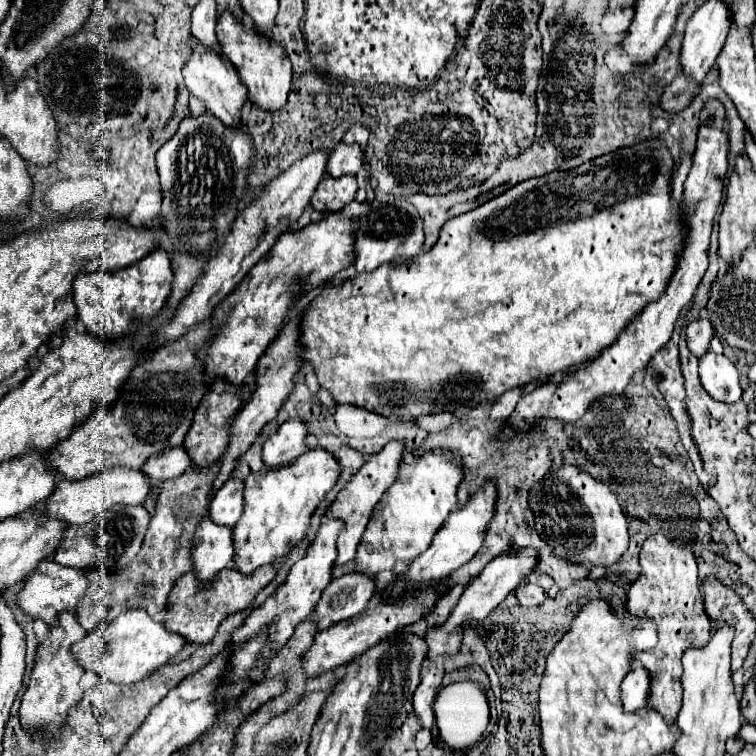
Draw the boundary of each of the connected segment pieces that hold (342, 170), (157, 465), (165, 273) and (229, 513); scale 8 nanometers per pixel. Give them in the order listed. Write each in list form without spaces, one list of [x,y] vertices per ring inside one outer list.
[[[339,143],[335,145],[333,153],[329,155],[329,163],[327,163],[327,173],[333,177],[341,177],[341,175],[355,175],[359,169],[363,169],[363,149],[359,143],[347,145],[347,143]]]
[[[177,445],[175,449],[163,449],[163,453],[157,453],[155,459],[149,457],[147,463],[143,465],[143,471],[153,479],[153,483],[179,477],[185,469],[189,469],[191,457],[183,449],[183,445]]]
[[[163,247],[153,249],[137,263],[123,269],[79,273],[73,281],[73,299],[77,305],[77,317],[83,321],[89,333],[99,335],[103,339],[125,337],[127,333],[131,335],[135,329],[133,319],[151,323],[159,317],[161,307],[171,293],[171,281],[173,281],[171,261],[169,253]]]
[[[229,477],[229,481],[213,495],[209,515],[215,523],[233,527],[243,515],[243,481]]]

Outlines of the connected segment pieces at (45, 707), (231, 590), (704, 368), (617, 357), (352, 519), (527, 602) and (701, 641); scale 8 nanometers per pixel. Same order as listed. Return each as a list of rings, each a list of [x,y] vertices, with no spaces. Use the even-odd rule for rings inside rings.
[[[63,611],[63,613],[59,613],[59,623],[55,627],[51,627],[49,639],[43,645],[39,645],[37,661],[31,671],[31,681],[29,681],[27,691],[23,693],[23,701],[19,707],[21,727],[29,735],[41,733],[47,743],[59,741],[61,727],[67,723],[69,711],[75,709],[75,705],[79,705],[79,701],[83,697],[83,689],[79,685],[83,667],[75,661],[75,657],[71,653],[71,645],[81,641],[85,635],[87,635],[87,631],[79,625],[75,613]]]
[[[277,563],[263,565],[263,569],[255,569],[255,573],[249,575],[239,573],[235,567],[229,567],[223,569],[223,573],[219,573],[219,577],[211,581],[211,585],[199,585],[199,581],[195,581],[195,573],[185,573],[183,577],[179,577],[179,581],[175,581],[169,593],[169,611],[165,617],[165,627],[171,629],[173,633],[183,635],[187,641],[207,643],[215,637],[219,623],[227,615],[247,609],[255,595],[275,577],[275,573]]]
[[[709,351],[699,359],[699,377],[705,391],[721,403],[737,403],[741,399],[741,383],[737,367],[725,357]]]
[[[711,99],[703,105],[701,117],[699,117],[699,133],[697,133],[697,149],[693,155],[693,167],[685,181],[685,193],[683,193],[683,213],[689,225],[687,245],[679,257],[677,271],[673,279],[667,285],[667,291],[661,295],[659,301],[647,305],[639,317],[627,325],[627,329],[621,333],[621,337],[607,347],[595,361],[589,361],[583,369],[577,369],[577,373],[569,373],[563,377],[561,383],[545,383],[537,387],[535,391],[523,395],[517,403],[517,409],[507,421],[507,427],[511,433],[527,433],[531,425],[539,419],[559,419],[567,423],[575,423],[581,419],[595,401],[603,397],[617,397],[625,391],[631,377],[645,369],[649,359],[671,339],[675,321],[695,295],[697,285],[701,283],[705,271],[707,271],[707,249],[709,249],[709,237],[713,229],[713,217],[719,209],[725,177],[727,177],[727,155],[729,155],[729,135],[727,135],[727,119],[725,119],[725,107],[719,99]]]
[[[389,441],[379,453],[373,453],[365,465],[351,477],[351,481],[347,483],[347,487],[337,495],[337,499],[331,503],[331,507],[327,509],[325,515],[333,515],[339,517],[347,523],[345,529],[337,538],[337,549],[339,549],[339,557],[337,557],[337,565],[343,565],[347,561],[351,561],[355,557],[359,539],[369,523],[369,517],[373,513],[373,507],[379,503],[379,499],[383,497],[383,493],[391,487],[391,483],[397,479],[399,467],[401,467],[401,459],[403,459],[403,451],[405,451],[405,443],[403,441]]]
[[[521,583],[517,587],[517,599],[523,607],[535,607],[535,605],[541,605],[547,599],[547,595],[545,595],[543,587],[539,587],[539,585]]]
[[[665,535],[647,537],[639,553],[641,575],[631,583],[627,595],[627,609],[633,615],[647,615],[657,621],[659,643],[635,659],[651,673],[651,693],[649,705],[657,709],[669,723],[675,723],[681,705],[681,655],[687,647],[703,647],[711,637],[713,621],[705,613],[703,597],[699,591],[699,571],[697,557],[691,549],[677,547]]]

